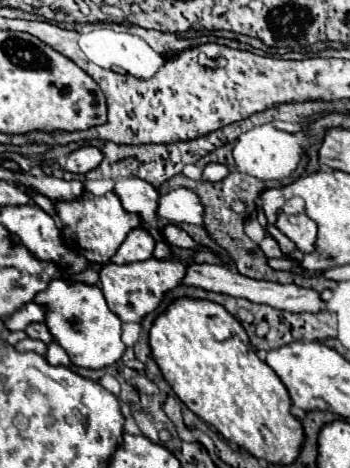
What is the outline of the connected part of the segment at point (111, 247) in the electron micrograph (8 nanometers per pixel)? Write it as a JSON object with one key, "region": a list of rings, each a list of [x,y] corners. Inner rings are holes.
{"region":[[[113,191],[105,193],[103,197],[95,197],[91,193],[85,193],[83,199],[71,201],[71,203],[55,203],[57,217],[63,223],[63,235],[65,239],[91,263],[109,263],[109,259],[117,253],[119,245],[125,241],[129,231],[139,227],[139,217],[133,213],[127,213],[117,195]]]}

